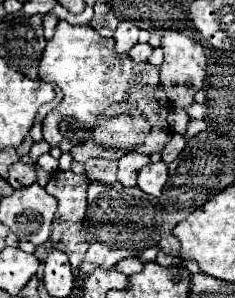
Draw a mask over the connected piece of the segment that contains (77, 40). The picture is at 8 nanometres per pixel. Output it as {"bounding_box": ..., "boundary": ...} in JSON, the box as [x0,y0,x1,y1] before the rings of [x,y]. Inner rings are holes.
{"bounding_box":[38,21,170,163],"boundary":[[[58,21],[54,37],[46,41],[38,65],[38,79],[56,83],[64,93],[62,101],[42,121],[44,141],[52,147],[60,147],[60,151],[68,151],[74,161],[82,163],[98,157],[98,153],[106,159],[118,159],[128,151],[140,151],[144,155],[162,151],[170,135],[170,101],[160,85],[158,73],[160,69],[150,63],[134,63],[126,55],[116,55],[114,39],[100,37],[90,25],[68,25],[66,21]]]}

